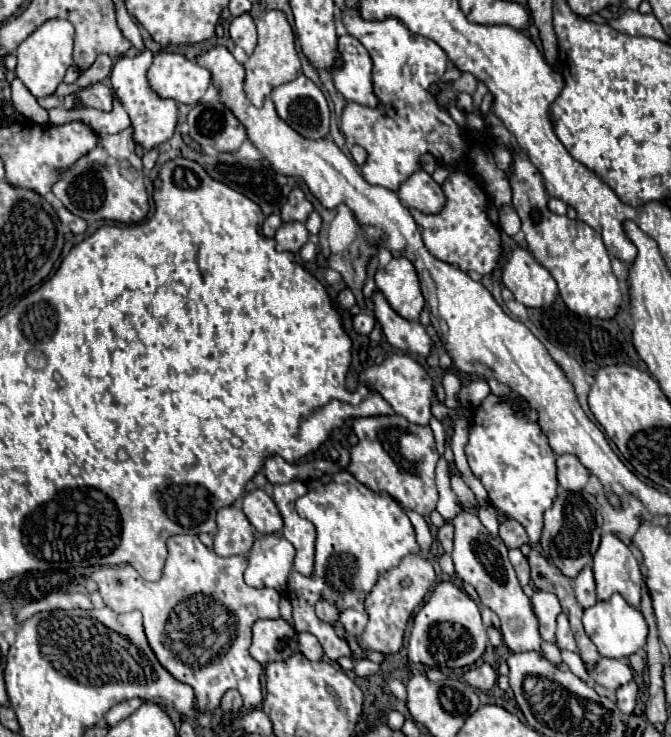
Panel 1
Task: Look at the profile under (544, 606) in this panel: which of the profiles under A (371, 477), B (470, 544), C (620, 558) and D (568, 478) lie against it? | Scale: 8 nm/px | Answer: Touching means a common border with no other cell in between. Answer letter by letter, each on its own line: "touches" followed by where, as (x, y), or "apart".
A: apart
B: touches (536, 619)
C: apart
D: apart

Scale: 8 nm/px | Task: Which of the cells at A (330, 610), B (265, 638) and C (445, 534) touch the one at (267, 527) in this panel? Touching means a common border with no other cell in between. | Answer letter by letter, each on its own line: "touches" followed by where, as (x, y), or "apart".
A: apart
B: apart
C: apart

